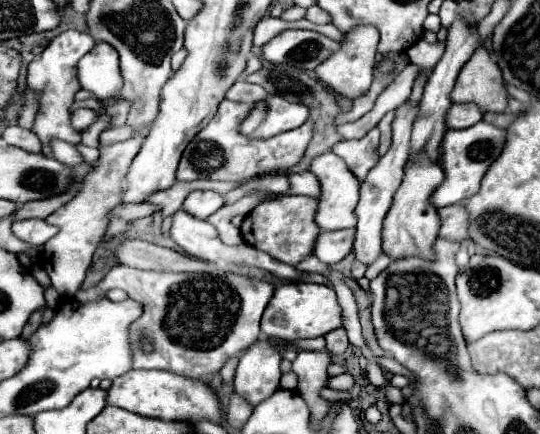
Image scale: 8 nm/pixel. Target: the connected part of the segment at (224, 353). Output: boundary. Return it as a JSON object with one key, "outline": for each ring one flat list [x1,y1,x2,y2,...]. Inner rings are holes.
{"outline":[[115,264,97,286,79,290,75,298,91,302,103,298,111,288,125,290,129,298,141,302,145,308,141,320,131,330,131,338,137,342,133,368,159,368,189,378,215,374,231,356,247,350,259,338,261,314,275,292,273,282,235,272,213,276,205,272,155,272],[147,338,153,346,151,352,143,350,143,340]]}

